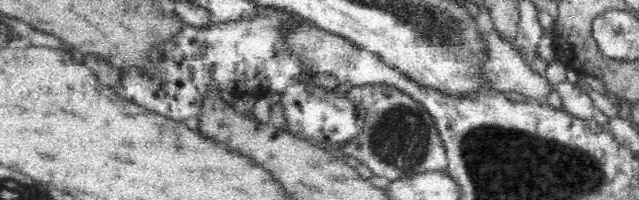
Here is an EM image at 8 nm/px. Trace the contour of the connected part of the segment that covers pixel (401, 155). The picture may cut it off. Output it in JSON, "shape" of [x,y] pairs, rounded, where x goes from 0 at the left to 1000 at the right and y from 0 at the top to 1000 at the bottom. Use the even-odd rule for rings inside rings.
{"shape":[[[584,420],[551,430],[545,490],[557,500],[557,525],[570,520],[574,545],[574,640],[568,670],[532,745],[573,820],[585,880],[599,880],[618,905],[662,860],[695,850],[701,820],[700,745],[689,680],[674,565],[657,505],[642,490],[618,425]]]}

